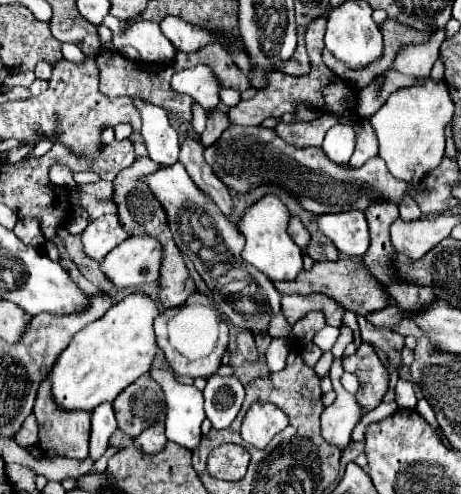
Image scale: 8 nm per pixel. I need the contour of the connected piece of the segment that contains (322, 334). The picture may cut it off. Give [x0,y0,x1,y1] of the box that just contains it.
[314,325,338,351]

